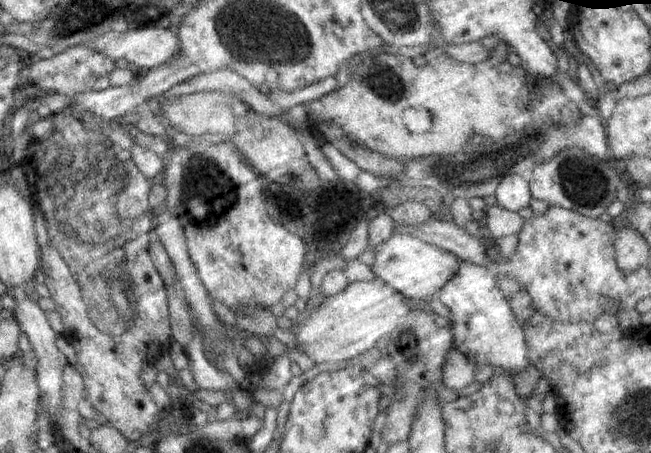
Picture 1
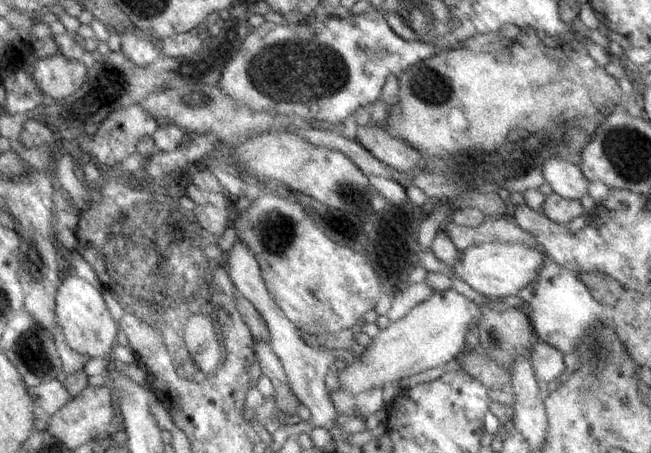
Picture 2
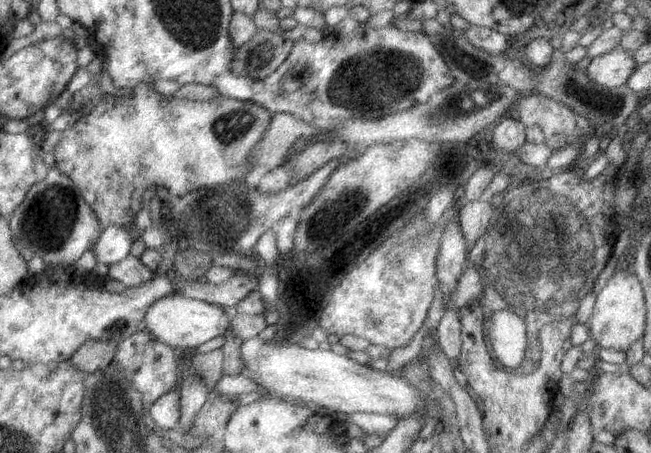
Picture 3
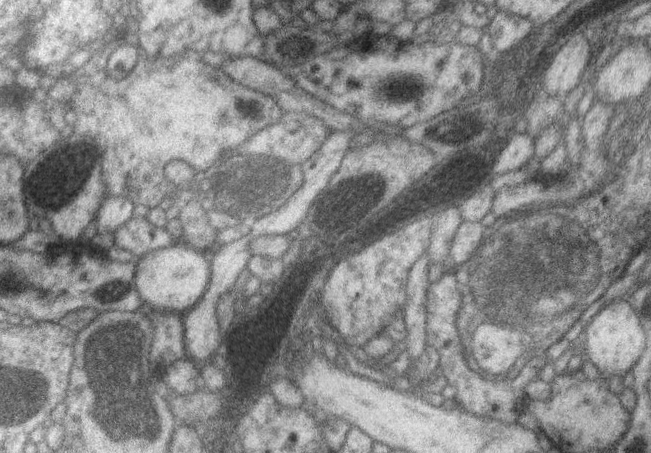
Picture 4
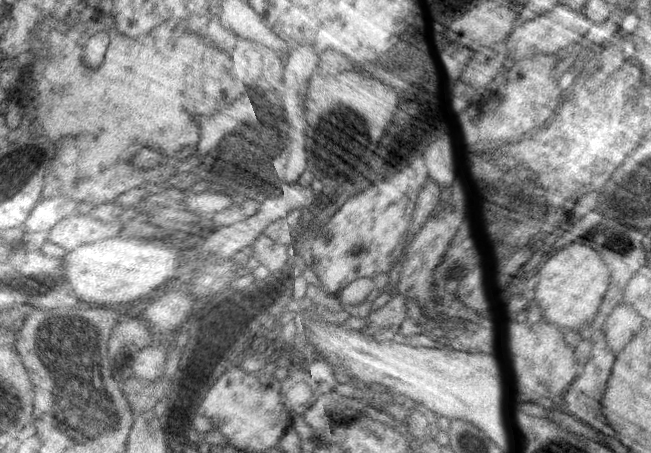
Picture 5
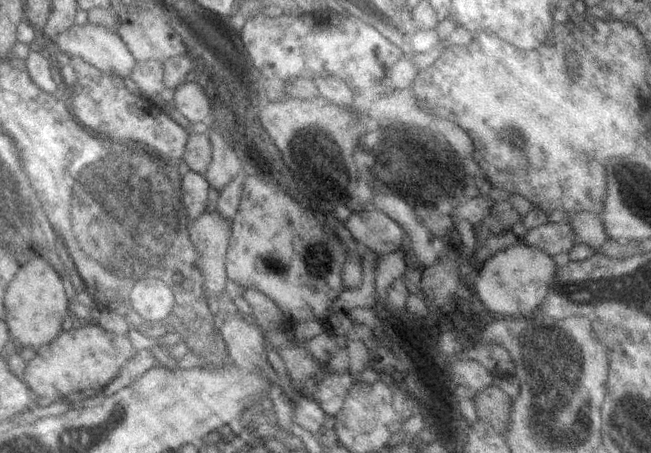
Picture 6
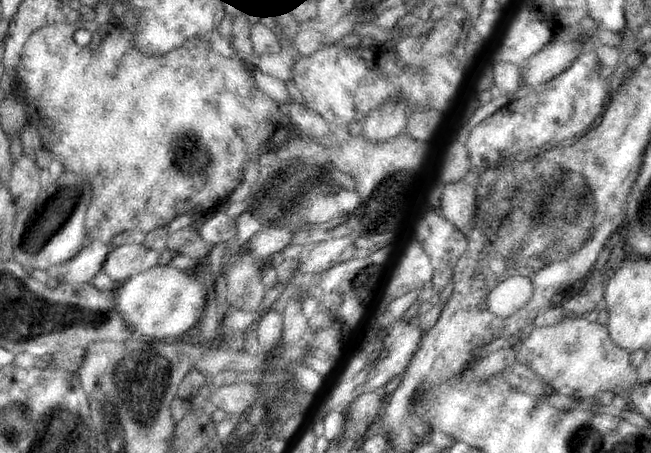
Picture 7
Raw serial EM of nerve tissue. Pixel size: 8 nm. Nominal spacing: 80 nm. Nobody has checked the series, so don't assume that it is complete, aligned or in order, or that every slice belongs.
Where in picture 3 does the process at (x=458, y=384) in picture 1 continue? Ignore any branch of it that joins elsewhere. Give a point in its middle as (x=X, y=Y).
(x=164, y=413)

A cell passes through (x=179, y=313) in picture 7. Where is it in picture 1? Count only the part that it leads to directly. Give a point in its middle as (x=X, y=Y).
(x=420, y=270)

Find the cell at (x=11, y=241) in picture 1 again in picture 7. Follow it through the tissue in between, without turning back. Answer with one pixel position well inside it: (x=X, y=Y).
(x=639, y=300)

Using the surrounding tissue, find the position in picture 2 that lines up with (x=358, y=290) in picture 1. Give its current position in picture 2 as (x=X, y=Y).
(x=438, y=298)

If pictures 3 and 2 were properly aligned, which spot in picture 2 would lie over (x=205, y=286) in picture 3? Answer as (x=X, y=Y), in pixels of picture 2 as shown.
(x=484, y=228)

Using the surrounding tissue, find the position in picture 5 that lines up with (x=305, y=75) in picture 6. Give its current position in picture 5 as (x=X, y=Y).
(x=337, y=40)

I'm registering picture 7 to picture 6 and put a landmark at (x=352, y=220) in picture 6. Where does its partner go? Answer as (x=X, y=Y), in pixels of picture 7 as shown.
(x=342, y=250)

